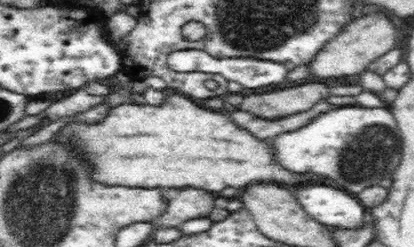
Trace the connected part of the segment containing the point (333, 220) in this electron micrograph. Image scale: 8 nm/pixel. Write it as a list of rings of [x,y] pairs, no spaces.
[[[306,185],[294,195],[308,216],[333,230],[356,229],[369,218],[368,210],[356,197],[328,185]]]

